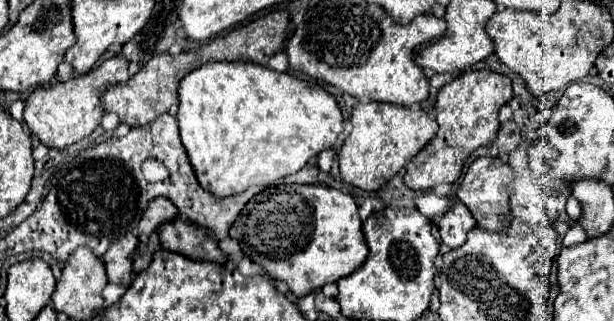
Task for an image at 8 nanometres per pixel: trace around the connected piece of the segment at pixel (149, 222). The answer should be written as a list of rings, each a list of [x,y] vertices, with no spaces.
[[[165,197],[153,199],[149,203],[145,215],[139,221],[139,241],[147,243],[147,239],[153,231],[157,231],[165,221],[173,221],[177,215],[179,215],[179,211],[169,199],[165,199]]]

